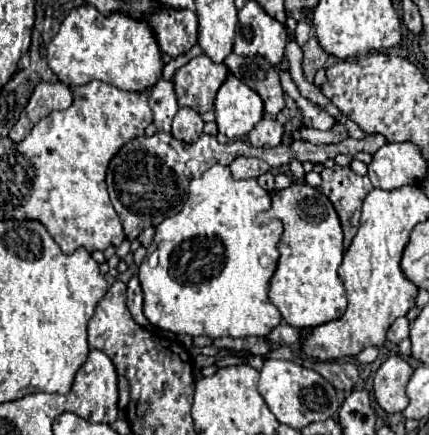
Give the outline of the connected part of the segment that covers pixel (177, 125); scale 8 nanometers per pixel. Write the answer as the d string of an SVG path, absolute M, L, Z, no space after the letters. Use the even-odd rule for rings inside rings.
M179 108L173 118L171 134L181 142L195 142L203 134L204 121L193 108Z

